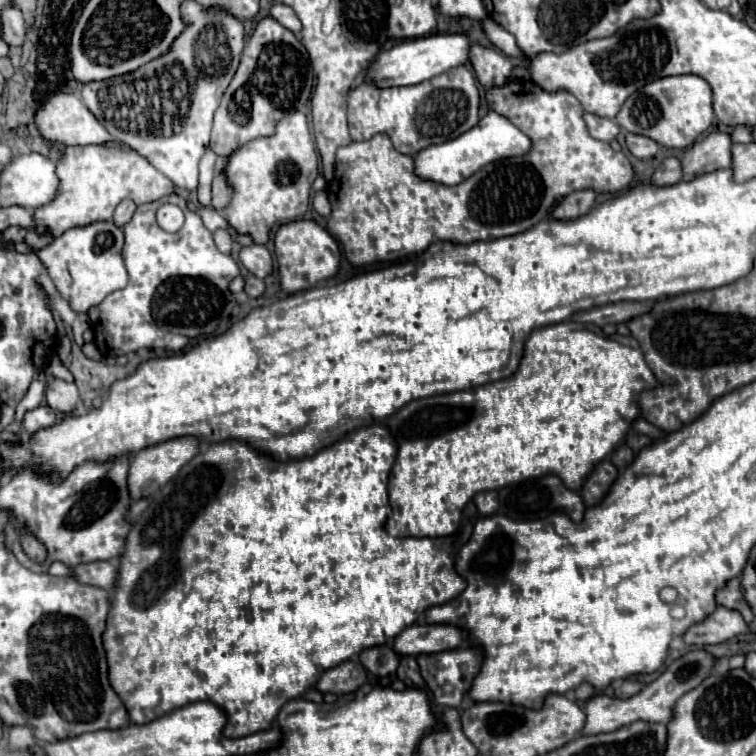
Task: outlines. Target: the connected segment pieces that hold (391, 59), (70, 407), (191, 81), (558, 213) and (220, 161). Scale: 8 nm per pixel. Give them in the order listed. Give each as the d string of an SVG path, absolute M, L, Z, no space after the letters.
M432 33L426 37L402 41L378 55L378 61L374 61L374 65L370 67L370 79L382 87L416 85L448 69L466 65L470 61L470 47L472 47L472 41L464 33Z
M50 379L46 387L46 399L54 411L72 413L80 395L74 383L66 383L62 379Z
M182 1L180 15L184 31L172 41L170 49L164 55L152 59L134 73L118 75L106 81L86 83L82 89L82 101L112 133L112 137L146 157L176 185L194 191L198 187L198 163L208 149L214 111L218 109L222 93L226 91L240 63L244 47L244 23L224 7L204 9L196 1Z
M594 189L574 191L552 211L552 217L554 219L562 219L562 221L568 221L568 219L574 219L574 217L582 217L582 213L590 211L594 201L596 201L596 191Z
M218 157L214 165L214 181L212 181L212 207L216 211L224 211L234 195L230 181L226 179L226 161L228 157Z

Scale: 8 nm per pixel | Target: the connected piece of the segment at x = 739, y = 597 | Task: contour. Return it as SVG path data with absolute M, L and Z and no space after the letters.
M740 579L730 581L730 585L726 585L726 589L720 589L720 591L718 591L718 605L740 611L740 613L744 615L746 623L752 623L752 619L754 619L754 613L752 613L750 605L746 603L746 599L744 599L744 595L742 595Z

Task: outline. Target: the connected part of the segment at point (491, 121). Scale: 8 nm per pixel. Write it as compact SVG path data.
M488 111L474 129L462 133L462 137L454 141L446 141L442 145L430 145L430 149L422 149L414 161L416 161L416 173L418 177L426 177L430 181L438 181L442 185L458 185L484 165L498 161L498 159L508 159L516 155L528 153L532 147L532 139L526 137L510 119L496 111Z

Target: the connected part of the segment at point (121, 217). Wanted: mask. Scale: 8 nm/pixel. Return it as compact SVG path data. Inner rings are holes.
M124 199L124 201L116 207L112 221L114 221L116 225L126 225L126 223L132 219L134 211L136 211L136 203L134 203L132 199Z

